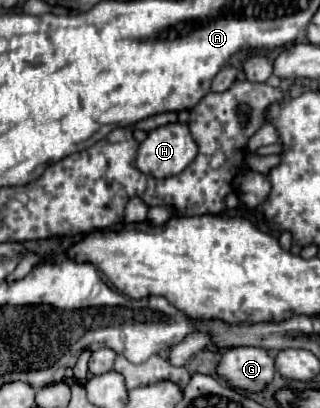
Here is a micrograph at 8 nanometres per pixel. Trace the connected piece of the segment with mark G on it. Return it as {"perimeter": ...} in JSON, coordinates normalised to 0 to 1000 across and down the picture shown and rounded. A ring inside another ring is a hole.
{"perimeter":[[[719,853],[694,868],[675,917],[744,961],[819,961],[856,926],[856,877],[819,853]]]}

